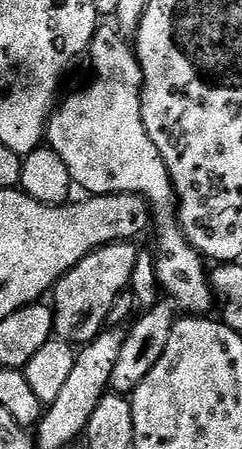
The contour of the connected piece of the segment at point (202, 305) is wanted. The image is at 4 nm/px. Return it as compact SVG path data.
M100 24L99 28L95 30L91 45L85 54L86 61L87 82L76 93L71 93L68 97L66 94L58 102L55 112L47 120L46 144L53 151L57 151L57 155L61 155L65 167L69 167L72 182L78 188L80 185L85 191L84 194L132 193L145 198L151 207L153 233L155 229L153 252L160 290L164 294L168 293L172 297L168 298L184 314L210 314L212 312L210 310L211 305L213 309L213 294L209 284L208 266L205 264L205 258L188 243L186 235L183 234L183 229L179 225L179 207L170 173L166 169L166 163L160 152L157 151L157 147L149 139L145 123L142 122L141 91L143 89L143 77L132 42L114 24Z

